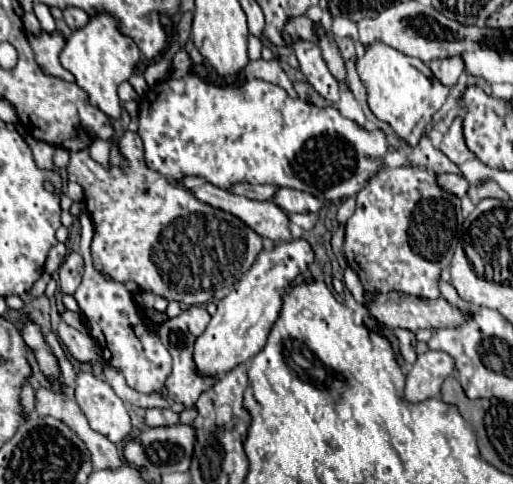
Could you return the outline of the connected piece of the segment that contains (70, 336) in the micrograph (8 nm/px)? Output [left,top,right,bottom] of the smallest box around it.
[57,322,102,362]

